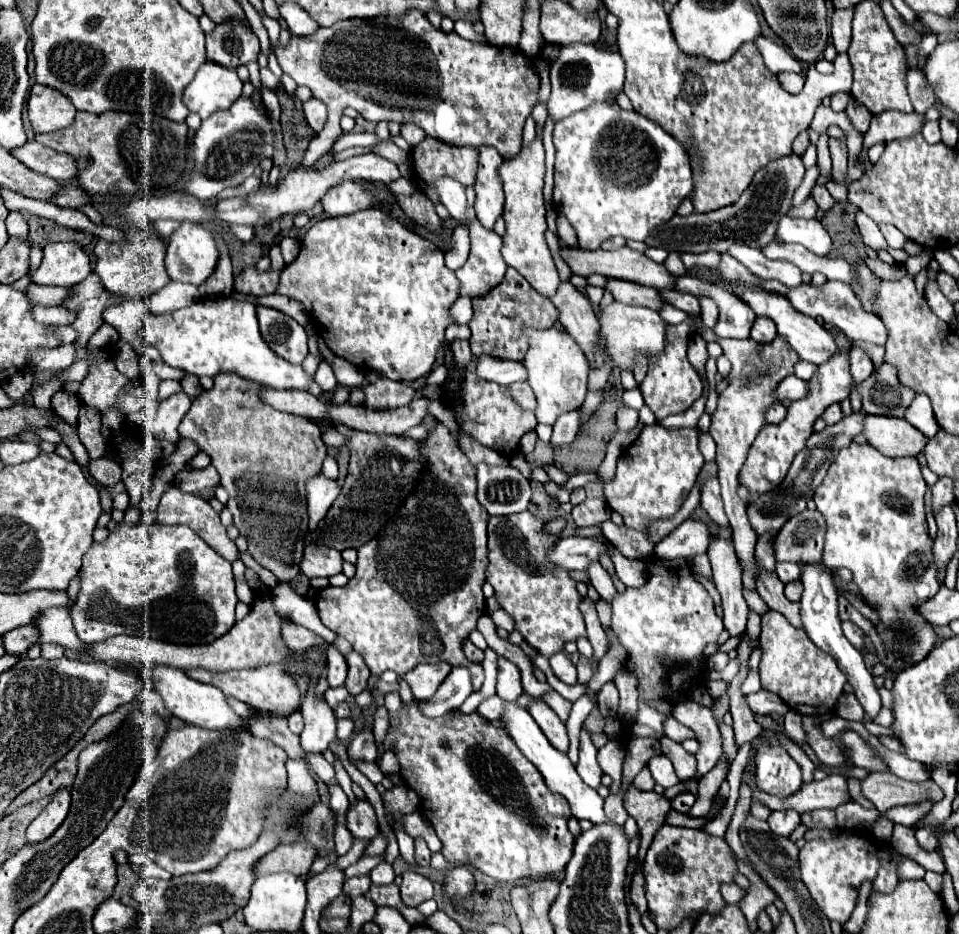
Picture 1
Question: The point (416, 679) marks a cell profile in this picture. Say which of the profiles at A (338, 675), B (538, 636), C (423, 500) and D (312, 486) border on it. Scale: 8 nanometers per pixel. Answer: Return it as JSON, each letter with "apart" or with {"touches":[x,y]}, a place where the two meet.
{"A":"apart","B":"apart","C":{"touches":[429,662]},"D":"apart"}

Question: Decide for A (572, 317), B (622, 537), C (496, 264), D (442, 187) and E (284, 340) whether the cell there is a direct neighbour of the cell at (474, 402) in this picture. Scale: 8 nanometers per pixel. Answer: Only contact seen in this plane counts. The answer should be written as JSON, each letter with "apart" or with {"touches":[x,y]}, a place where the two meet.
{"A":"apart","B":"apart","C":"apart","D":"apart","E":"apart"}

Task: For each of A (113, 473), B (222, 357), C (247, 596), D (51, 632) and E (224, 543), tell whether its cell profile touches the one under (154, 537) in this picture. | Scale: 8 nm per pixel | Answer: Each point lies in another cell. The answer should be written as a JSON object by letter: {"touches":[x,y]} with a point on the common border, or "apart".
{"A":"apart","B":"apart","C":{"touches":[235,591]},"D":{"touches":[74,629]},"E":{"touches":[197,535]}}

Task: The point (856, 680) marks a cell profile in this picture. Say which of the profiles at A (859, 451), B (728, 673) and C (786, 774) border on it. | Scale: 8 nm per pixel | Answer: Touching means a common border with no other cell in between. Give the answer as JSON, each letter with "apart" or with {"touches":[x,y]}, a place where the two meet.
{"A":{"touches":[826,566]},"B":"apart","C":"apart"}

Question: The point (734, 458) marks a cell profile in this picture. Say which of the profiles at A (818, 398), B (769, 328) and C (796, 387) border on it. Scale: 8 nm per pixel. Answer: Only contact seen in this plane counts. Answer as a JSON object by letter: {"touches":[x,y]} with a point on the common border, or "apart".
{"A":{"touches":[747,453]},"B":{"touches":[760,343]},"C":{"touches":[777,385]}}

